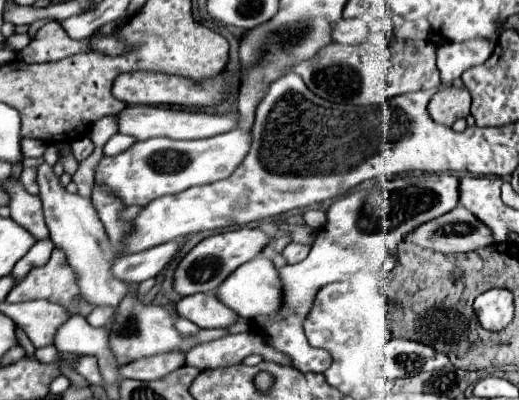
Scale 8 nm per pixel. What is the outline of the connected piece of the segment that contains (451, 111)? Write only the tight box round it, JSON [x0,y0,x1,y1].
[428,85,472,125]

